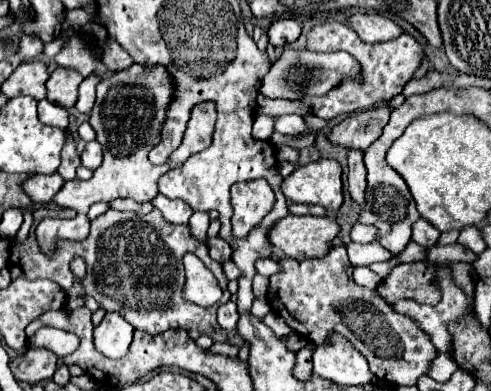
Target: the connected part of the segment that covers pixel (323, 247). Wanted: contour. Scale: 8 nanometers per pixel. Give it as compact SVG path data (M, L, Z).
M292 216L278 220L270 230L270 242L284 256L294 260L324 258L330 252L330 242L340 234L340 224L334 216Z

